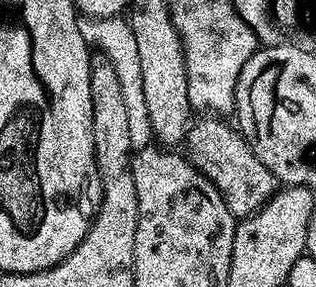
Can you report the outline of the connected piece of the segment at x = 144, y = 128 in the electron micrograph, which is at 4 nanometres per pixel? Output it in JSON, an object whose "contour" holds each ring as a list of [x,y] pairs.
{"contour":[[[126,16],[117,17],[79,17],[81,39],[85,39],[88,47],[94,47],[117,71],[117,79],[121,82],[121,91],[125,98],[129,126],[129,143],[132,150],[143,149],[152,144],[149,114],[145,108],[145,94],[141,84],[141,59],[137,52],[137,42]]]}

